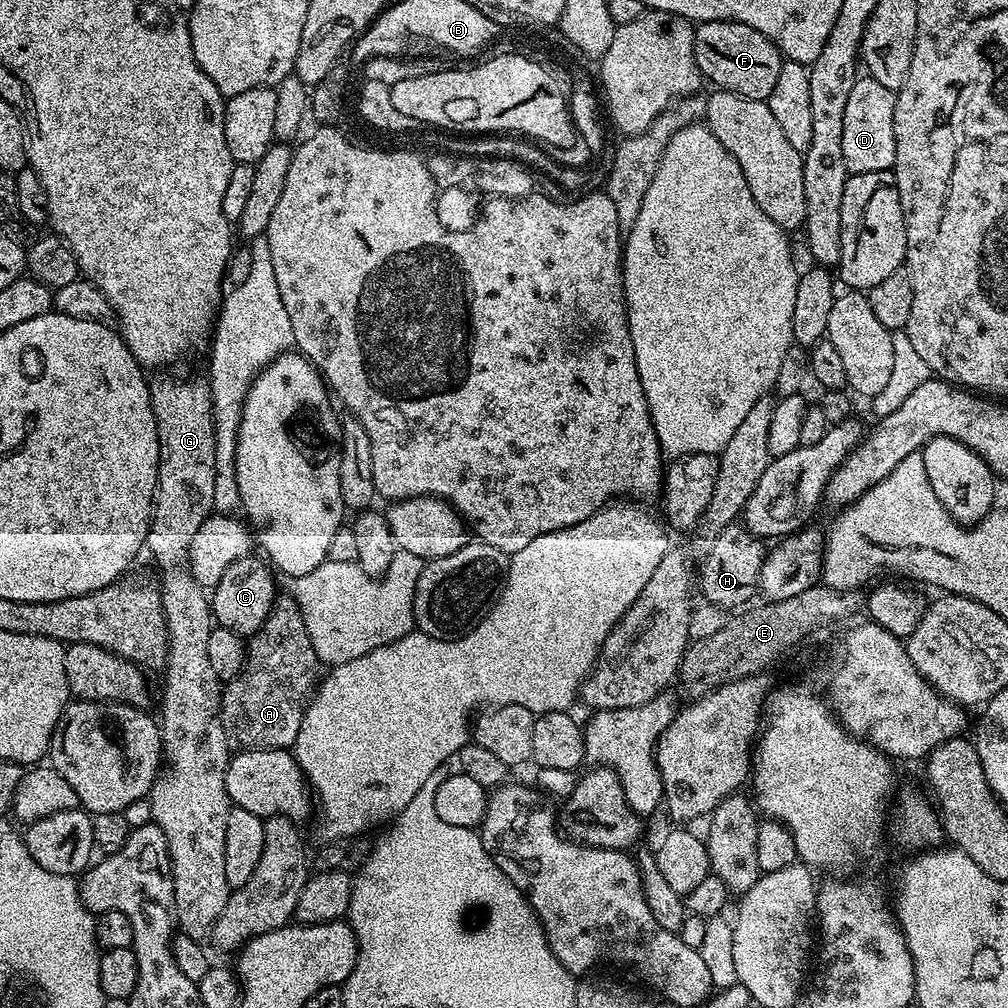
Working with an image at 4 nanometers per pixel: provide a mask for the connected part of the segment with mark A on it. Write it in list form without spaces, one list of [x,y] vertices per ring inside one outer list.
[[[280,594],[272,605],[272,612],[262,622],[262,626],[252,633],[246,644],[244,669],[223,685],[220,693],[220,717],[222,726],[228,735],[229,745],[237,749],[246,748],[282,748],[291,749],[298,738],[298,730],[302,726],[304,711],[314,695],[318,684],[316,676],[318,659],[314,654],[310,634],[299,610],[299,604],[292,594]]]

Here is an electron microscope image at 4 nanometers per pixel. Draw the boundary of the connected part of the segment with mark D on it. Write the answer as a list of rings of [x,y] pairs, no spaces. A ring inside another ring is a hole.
[[[861,75],[850,90],[846,115],[842,122],[842,158],[846,158],[849,173],[887,172],[896,166],[894,142],[894,106],[896,93],[886,90],[882,82]]]

